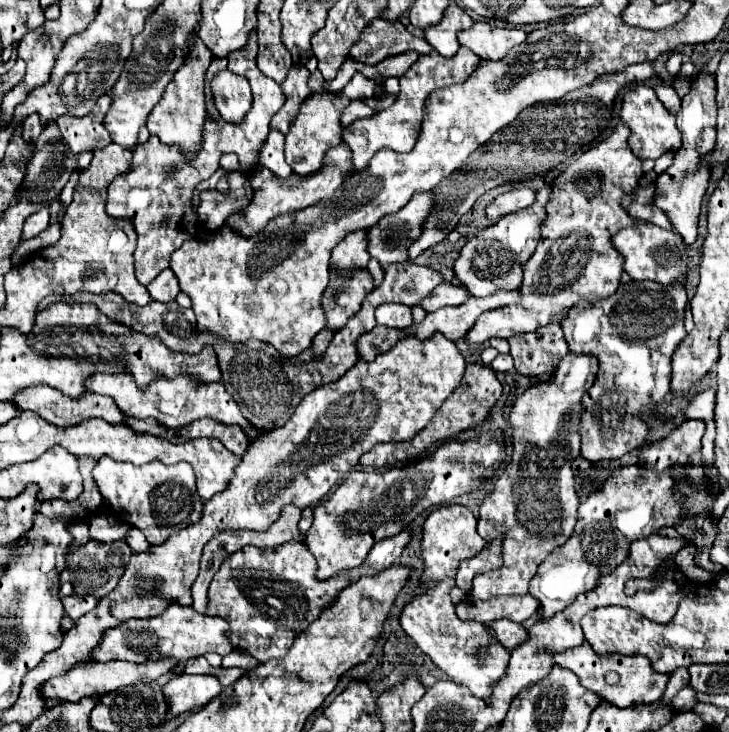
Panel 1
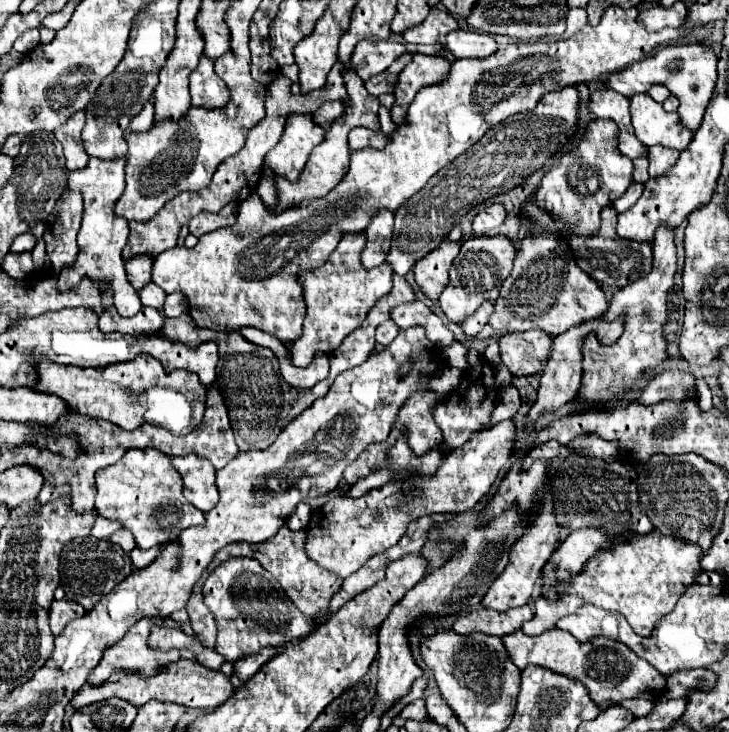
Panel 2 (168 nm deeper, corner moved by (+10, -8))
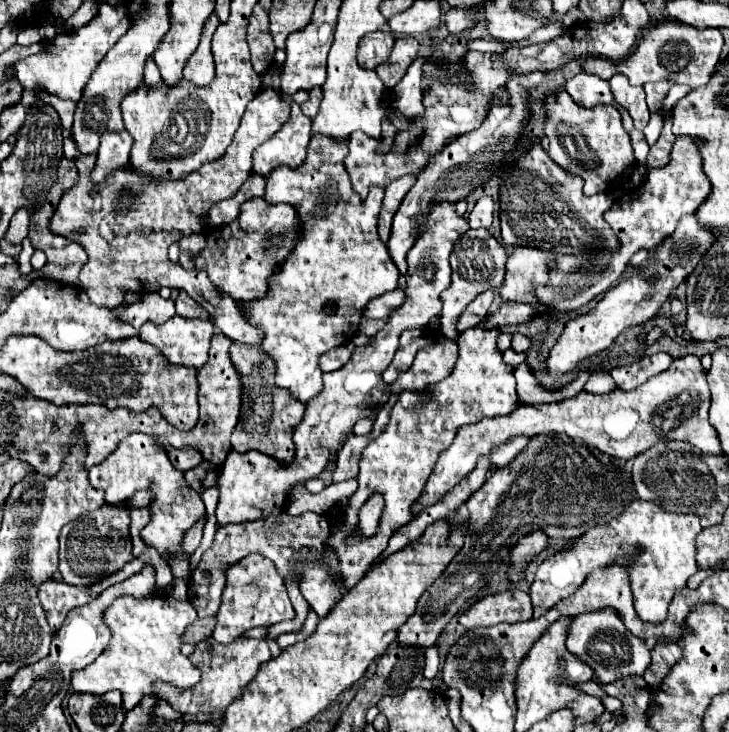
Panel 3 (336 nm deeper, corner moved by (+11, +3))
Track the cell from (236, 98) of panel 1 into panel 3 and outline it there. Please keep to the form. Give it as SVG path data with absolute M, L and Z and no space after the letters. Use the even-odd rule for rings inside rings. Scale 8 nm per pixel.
M212 12L212 16L206 20L204 28L202 28L202 38L200 38L200 46L196 48L196 52L188 58L186 66L184 66L184 78L194 82L194 84L210 84L214 78L214 62L212 62L212 52L210 52L210 40L214 30L218 28L220 18Z

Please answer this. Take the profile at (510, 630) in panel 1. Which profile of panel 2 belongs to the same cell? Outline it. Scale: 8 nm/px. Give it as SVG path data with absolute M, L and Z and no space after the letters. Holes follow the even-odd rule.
M561 629L545 631L543 635L529 637L523 631L515 631L503 635L503 645L507 649L509 659L519 667L525 669L527 665L547 667L559 675L567 675L569 679L577 679L589 691L589 697L601 705L619 705L627 699L659 699L665 689L665 677L653 669L645 659L633 655L629 647L611 639L593 639L591 643L577 643L573 635Z

